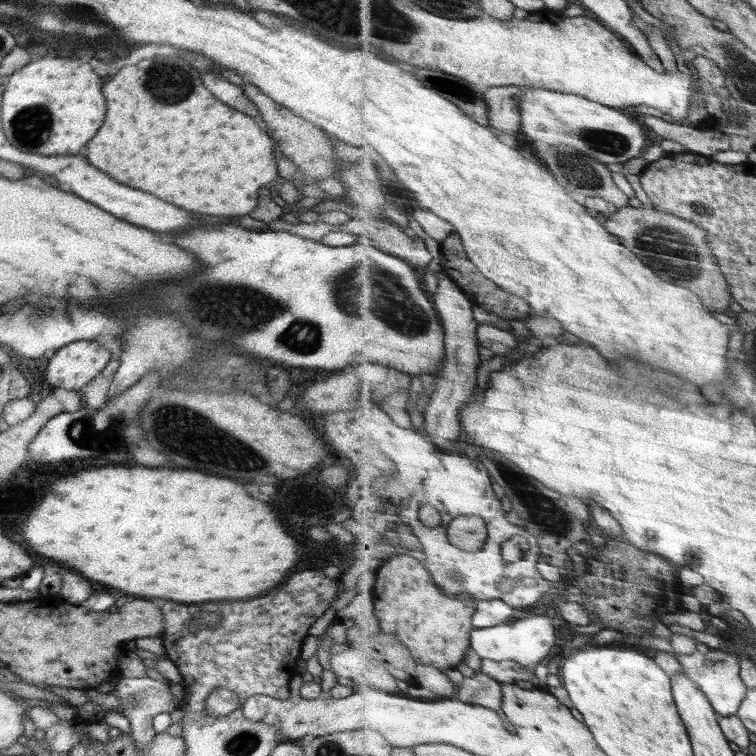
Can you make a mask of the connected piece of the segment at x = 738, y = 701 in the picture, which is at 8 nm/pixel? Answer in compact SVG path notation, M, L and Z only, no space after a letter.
M658 635L644 636L640 641L646 648L672 653L682 669L687 672L687 675L709 696L710 702L712 702L720 716L737 715L738 711L741 710L742 703L745 702L750 693L750 688L742 678L741 659L733 655L732 652L729 654L722 651L722 649L712 649L704 654L700 651L696 651L694 654L682 654L674 648L670 640Z

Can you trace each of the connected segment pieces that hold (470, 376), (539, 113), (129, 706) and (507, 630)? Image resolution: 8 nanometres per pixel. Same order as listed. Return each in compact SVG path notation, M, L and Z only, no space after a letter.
M440 272L438 276L439 289L435 293L435 304L438 306L438 312L446 329L447 358L441 380L437 382L437 391L431 400L432 404L425 412L423 432L442 450L455 452L451 449L458 444L464 432L460 415L468 406L468 402L474 398L474 392L478 388L478 368L482 366L484 360L480 358L480 348L478 348L479 324L474 318L476 303L464 294L464 290L448 274Z
M528 87L528 90L518 93L515 98L523 114L524 132L541 146L570 145L611 167L642 156L640 152L648 148L644 126L634 117L620 112L618 108L576 93L535 87Z
M148 676L120 677L113 692L119 700L119 712L130 720L131 737L136 747L146 749L155 735L152 718L160 712L171 713L176 708L169 684Z
M550 610L544 616L532 616L520 622L506 622L490 628L479 628L473 632L473 649L484 659L516 660L526 668L537 668L545 659L550 658L552 648L559 642L554 611Z

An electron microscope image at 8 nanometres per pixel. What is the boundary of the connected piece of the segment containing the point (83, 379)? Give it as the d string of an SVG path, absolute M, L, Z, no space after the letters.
M76 340L59 348L46 362L46 380L53 387L81 390L102 373L112 353L105 341Z

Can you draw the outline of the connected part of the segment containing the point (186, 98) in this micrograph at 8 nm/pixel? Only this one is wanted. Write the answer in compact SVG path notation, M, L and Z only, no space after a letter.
M171 55L166 56L154 56L150 60L142 60L138 64L132 64L132 66L124 66L118 70L116 76L112 76L108 82L104 82L102 86L102 94L106 96L106 108L108 108L108 114L106 114L106 124L102 124L102 128L98 130L98 134L88 142L88 162L92 166L96 166L98 170L106 172L110 178L122 182L122 184L128 184L132 188L140 188L144 192L150 192L162 200L168 200L170 204L176 204L184 210L190 210L190 212L200 212L200 214L210 214L210 216L246 216L250 214L254 208L256 208L256 202L258 202L258 190L272 182L276 176L278 176L278 168L276 168L276 162L274 162L274 144L270 140L270 136L266 132L262 132L256 122L222 104L220 100L216 100L200 82L200 72L194 70L186 60L180 58L170 58Z

